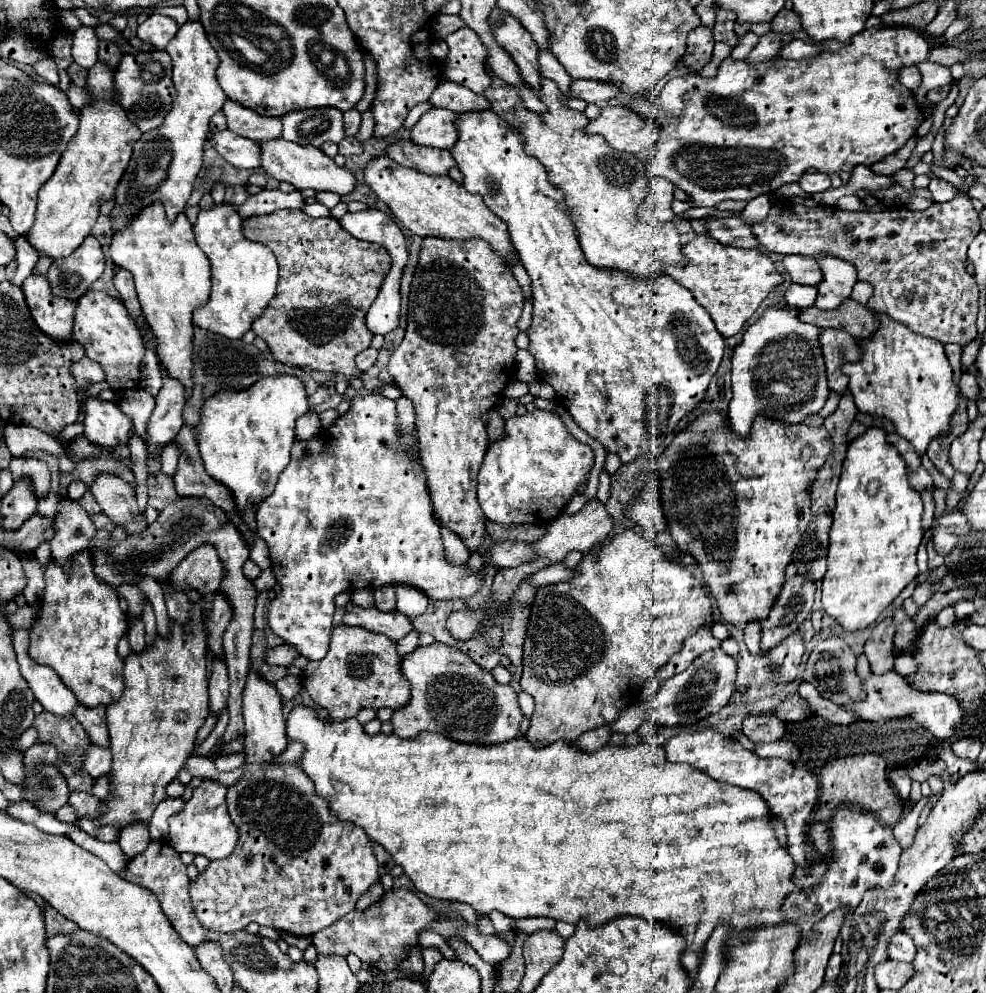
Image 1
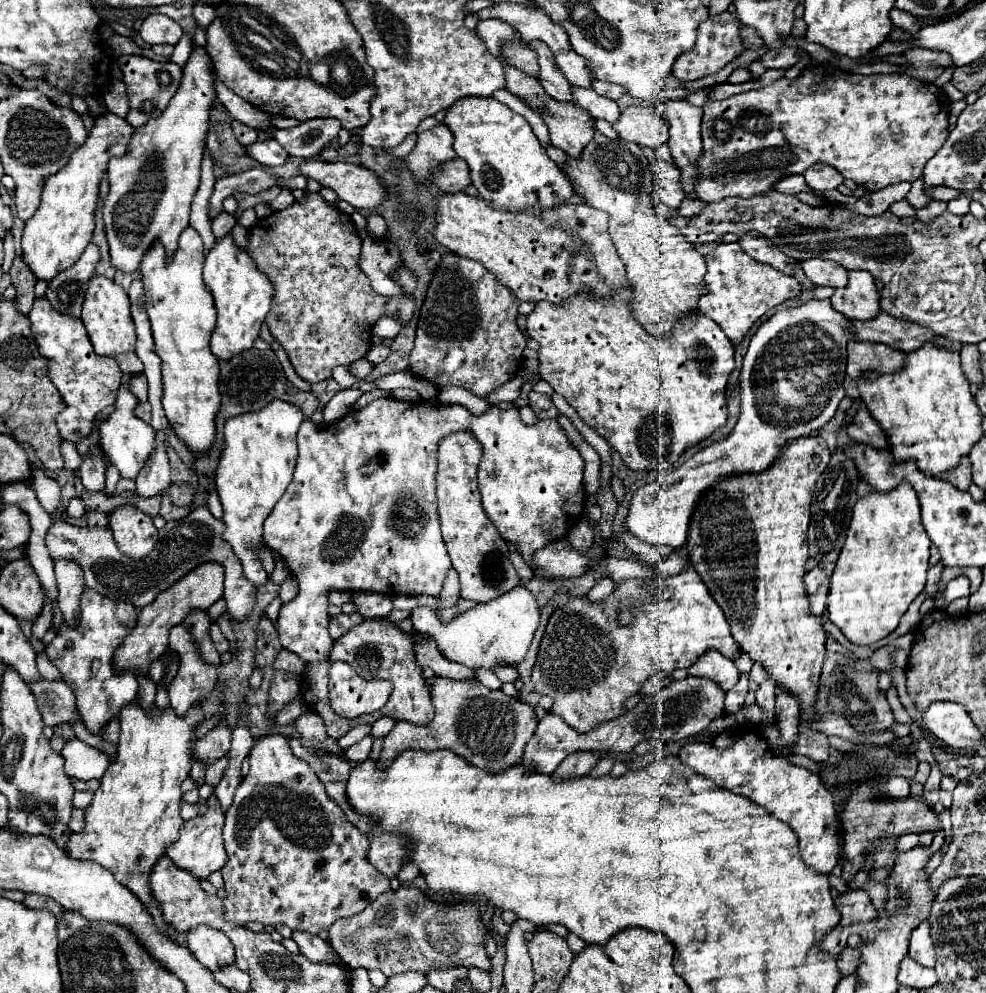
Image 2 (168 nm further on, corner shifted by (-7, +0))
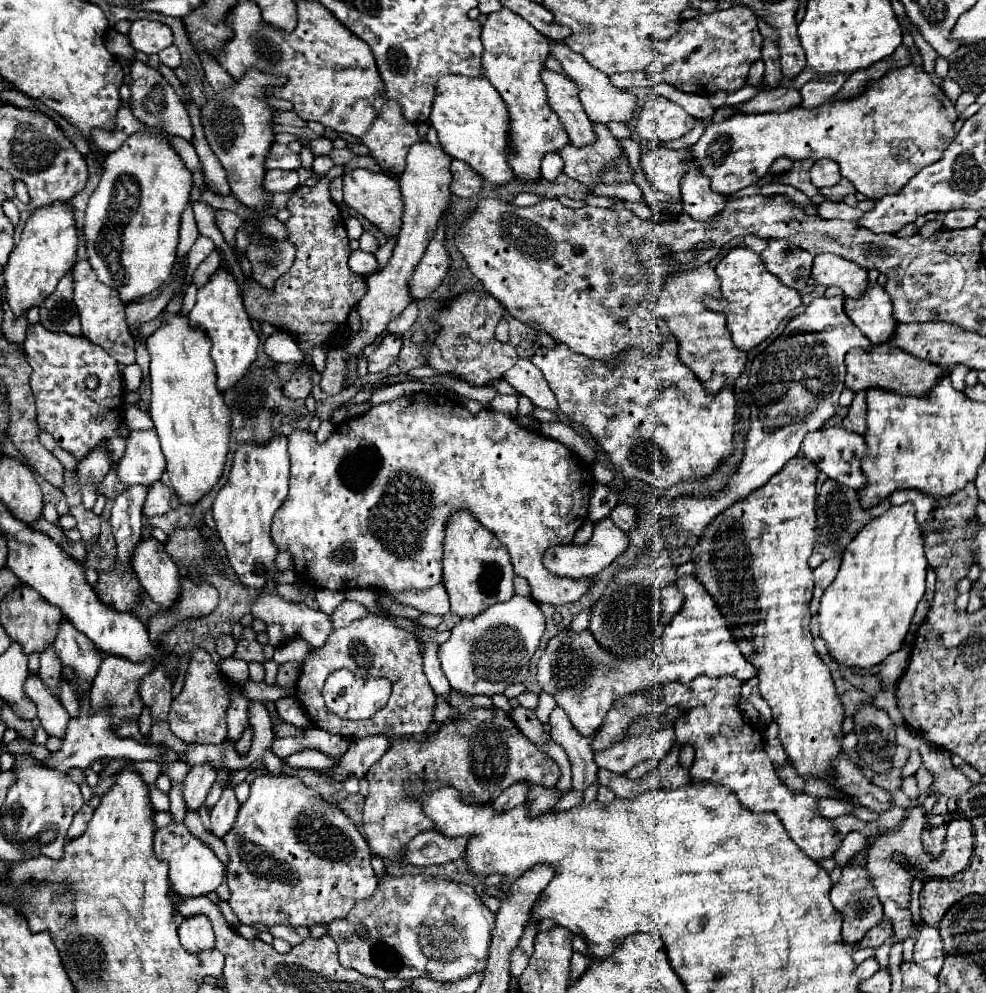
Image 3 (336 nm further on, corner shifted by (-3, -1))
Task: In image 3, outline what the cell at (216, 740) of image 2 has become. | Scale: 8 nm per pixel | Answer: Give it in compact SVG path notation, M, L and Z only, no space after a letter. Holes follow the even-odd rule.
M202 763L190 767L190 773L184 779L184 801L188 809L200 809L204 799L216 781L216 767L212 763Z

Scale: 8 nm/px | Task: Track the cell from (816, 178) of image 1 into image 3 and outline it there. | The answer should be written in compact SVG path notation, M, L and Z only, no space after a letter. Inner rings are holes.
M820 159L810 169L810 181L818 189L820 187L832 187L832 185L836 185L840 181L840 177L842 175L840 175L838 165L834 161L830 161L830 159Z

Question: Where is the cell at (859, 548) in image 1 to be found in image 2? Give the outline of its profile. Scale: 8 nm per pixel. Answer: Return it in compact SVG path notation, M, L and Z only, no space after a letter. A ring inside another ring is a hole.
M908 482L896 486L894 494L878 494L876 490L868 496L860 498L854 506L852 524L848 528L848 536L840 558L836 562L836 570L830 580L828 592L828 618L836 624L842 634L858 646L870 646L884 640L890 632L896 630L902 614L914 602L914 598L924 590L928 556L930 556L930 538L920 522L920 506L914 488Z

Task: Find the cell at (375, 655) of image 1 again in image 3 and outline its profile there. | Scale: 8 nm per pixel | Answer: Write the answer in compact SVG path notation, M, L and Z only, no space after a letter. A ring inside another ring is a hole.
M376 613L356 619L348 627L334 629L330 637L326 639L326 645L320 649L314 649L302 663L302 673L300 673L294 695L316 727L332 735L342 735L352 741L374 735L374 733L386 733L392 739L426 733L434 719L434 707L436 707L436 693L428 685L428 679L422 671L418 641L412 637L412 633L398 629L386 615L376 615ZM338 669L348 669L360 679L366 679L366 677L390 679L392 695L388 703L372 719L364 719L364 721L344 721L328 713L320 691L324 687L326 677Z

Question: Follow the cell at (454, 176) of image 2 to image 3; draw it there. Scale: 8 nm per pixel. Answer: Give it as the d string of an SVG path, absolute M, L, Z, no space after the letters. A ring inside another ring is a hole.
M452 161L452 185L450 191L458 197L472 197L482 189L482 179L472 171L468 163Z

